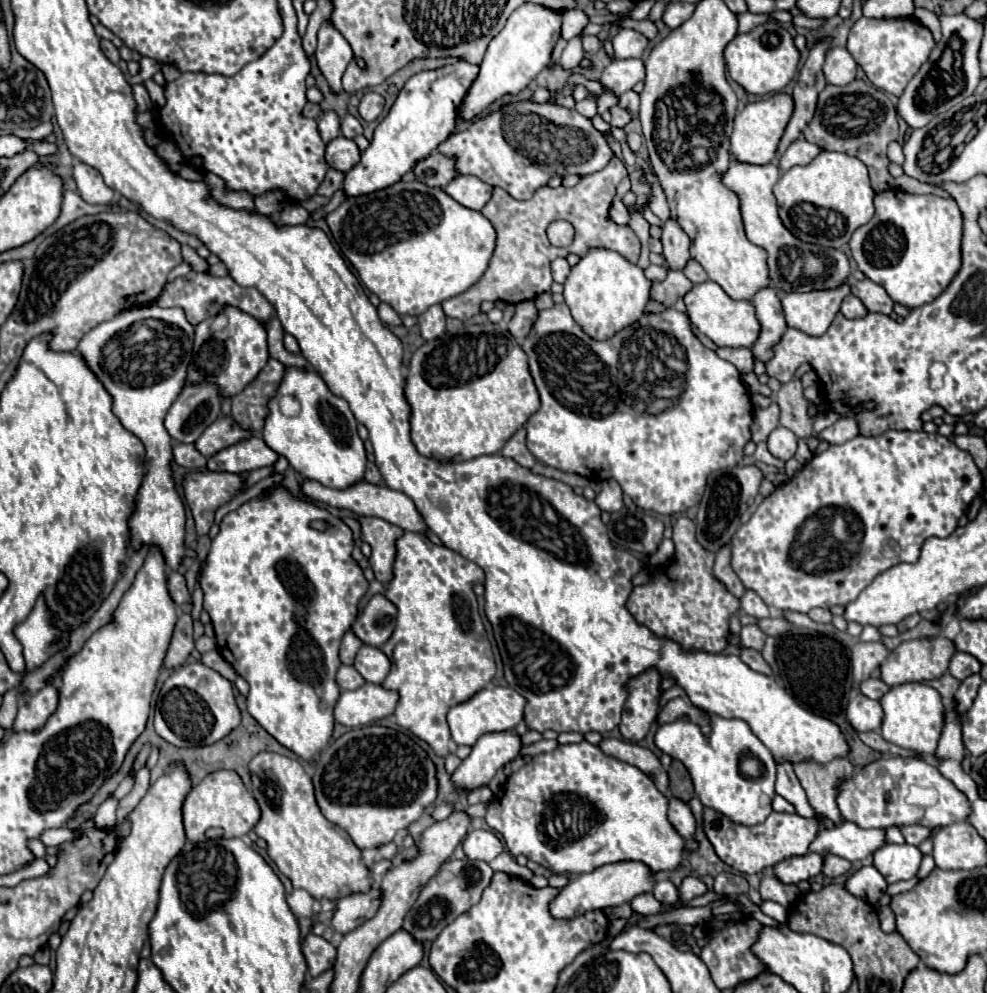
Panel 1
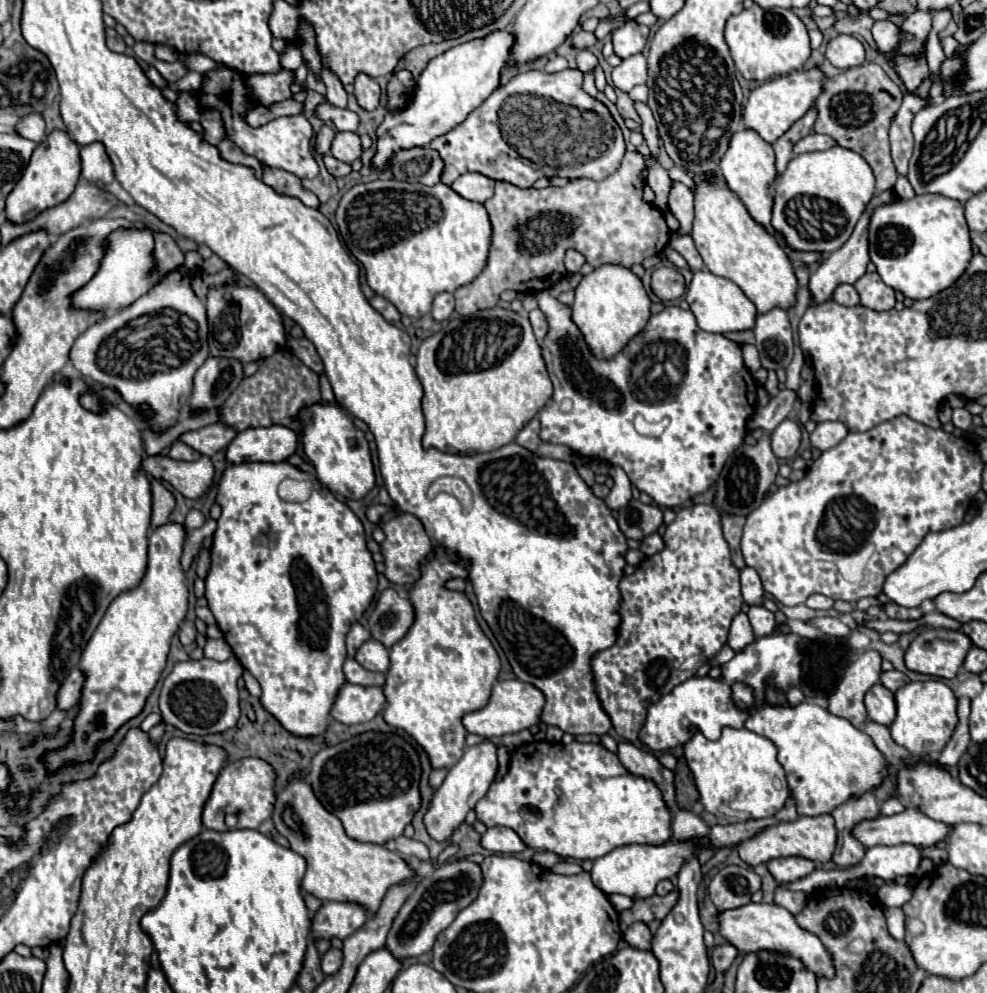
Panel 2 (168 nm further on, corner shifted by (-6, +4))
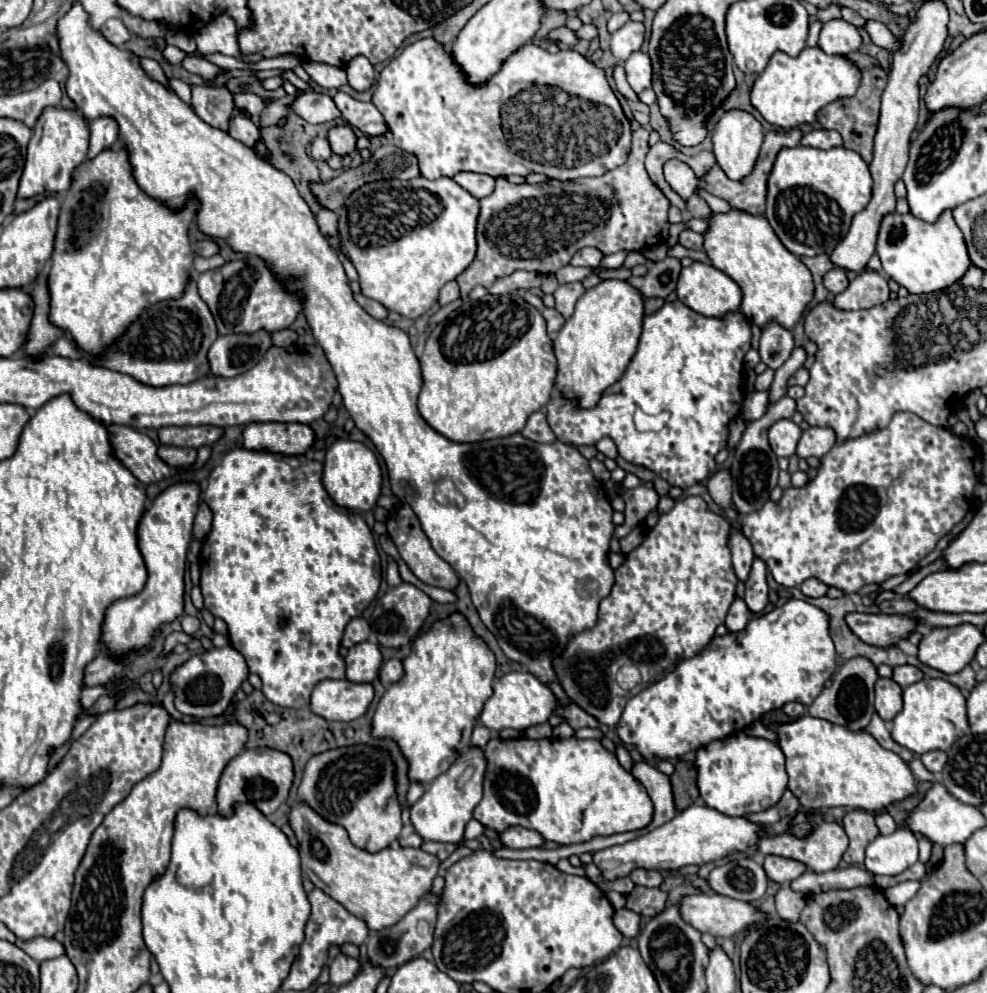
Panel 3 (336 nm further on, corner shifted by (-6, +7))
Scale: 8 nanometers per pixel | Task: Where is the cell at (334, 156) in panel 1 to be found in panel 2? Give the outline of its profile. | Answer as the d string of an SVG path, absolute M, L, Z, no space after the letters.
M337 133L331 143L331 155L343 163L353 163L361 157L363 147L357 133Z

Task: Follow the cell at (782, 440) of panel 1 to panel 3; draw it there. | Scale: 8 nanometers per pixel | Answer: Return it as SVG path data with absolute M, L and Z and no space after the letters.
M779 420L769 428L769 444L777 456L793 456L799 438L801 428L793 420Z

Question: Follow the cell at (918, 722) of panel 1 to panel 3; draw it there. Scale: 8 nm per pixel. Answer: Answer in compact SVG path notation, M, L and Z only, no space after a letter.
M925 678L921 682L915 682L903 690L903 702L903 710L893 720L891 736L897 744L917 754L925 754L931 750L947 752L949 746L953 746L953 742L957 742L957 738L961 738L969 728L965 696L947 680Z

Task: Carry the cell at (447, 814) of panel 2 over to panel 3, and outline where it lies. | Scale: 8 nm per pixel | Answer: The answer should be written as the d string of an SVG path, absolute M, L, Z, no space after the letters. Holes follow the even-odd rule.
M467 748L459 760L439 778L425 786L425 794L411 806L411 824L423 840L433 842L461 842L467 822L473 818L473 808L479 804L483 794L483 774L485 774L485 756L481 748ZM467 776L465 784L459 788L457 780Z

